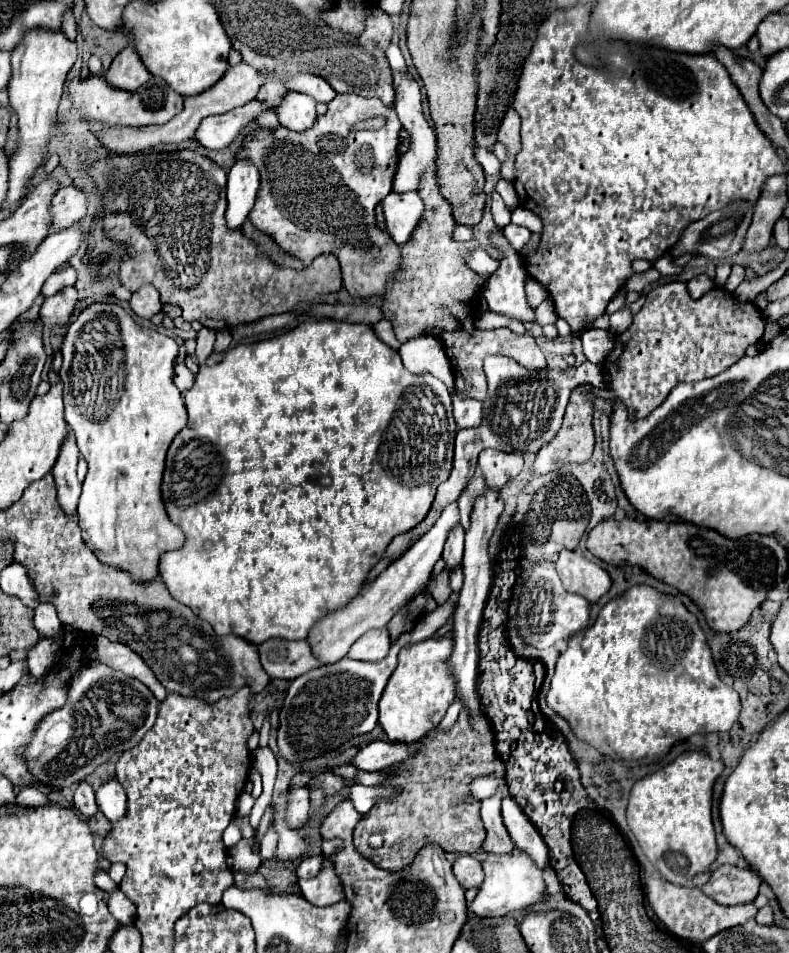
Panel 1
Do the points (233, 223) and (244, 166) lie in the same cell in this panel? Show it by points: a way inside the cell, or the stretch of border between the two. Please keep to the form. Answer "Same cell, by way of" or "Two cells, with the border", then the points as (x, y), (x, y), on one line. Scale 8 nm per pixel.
Same cell, by way of (236, 179)

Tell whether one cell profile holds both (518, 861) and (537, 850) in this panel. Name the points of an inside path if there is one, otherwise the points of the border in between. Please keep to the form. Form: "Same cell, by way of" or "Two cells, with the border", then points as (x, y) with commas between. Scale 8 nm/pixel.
Two cells, with the border (515, 848), (525, 851), (526, 855), (529, 855), (530, 859), (533, 859), (533, 862), (536, 864), (536, 867), (542, 868), (544, 870)

